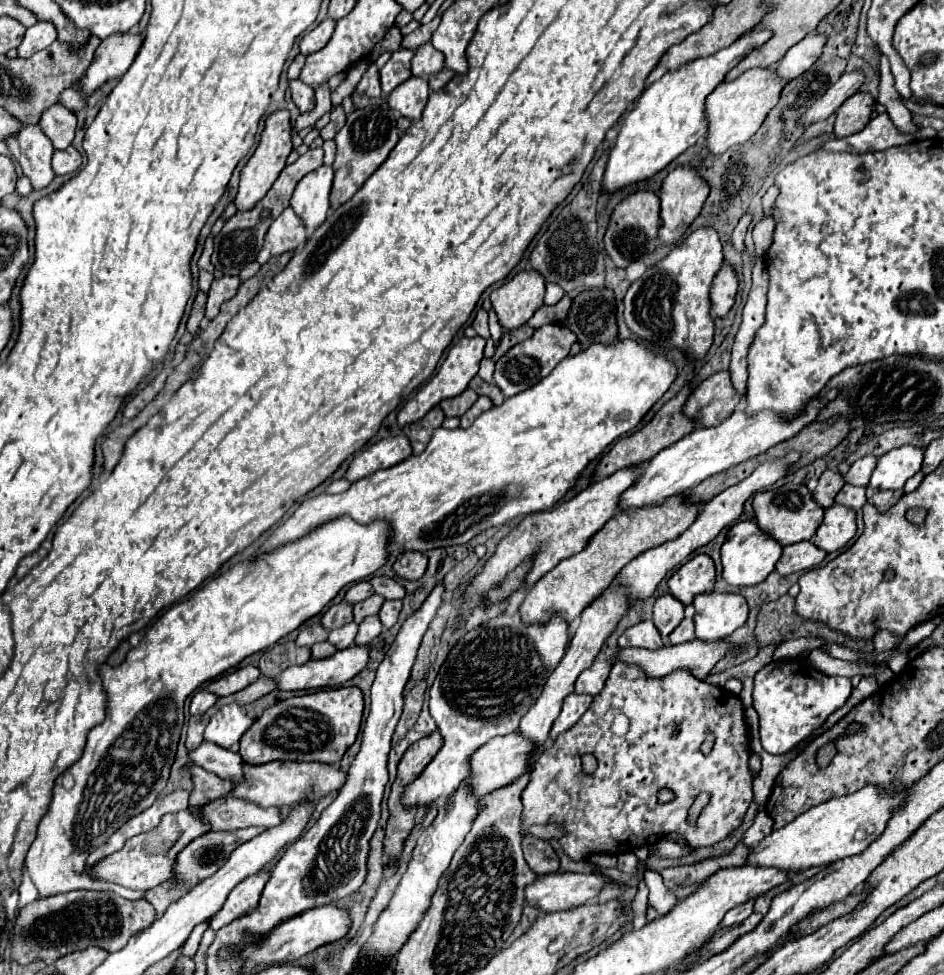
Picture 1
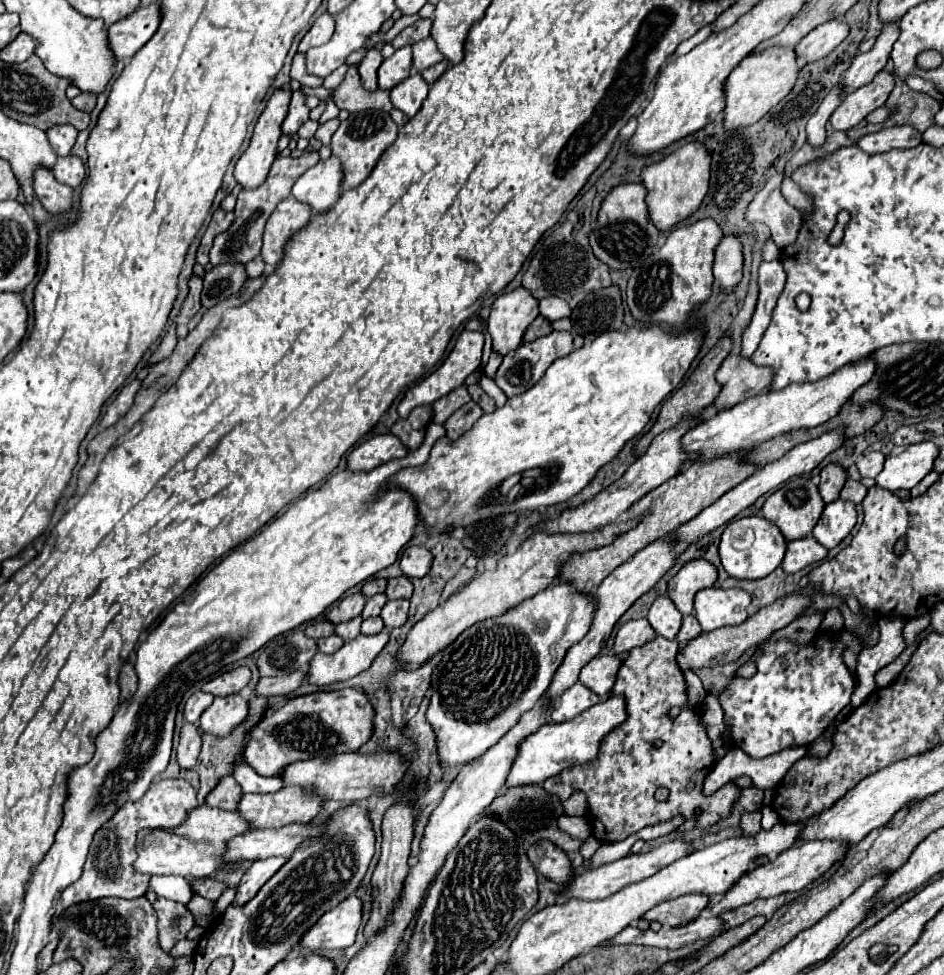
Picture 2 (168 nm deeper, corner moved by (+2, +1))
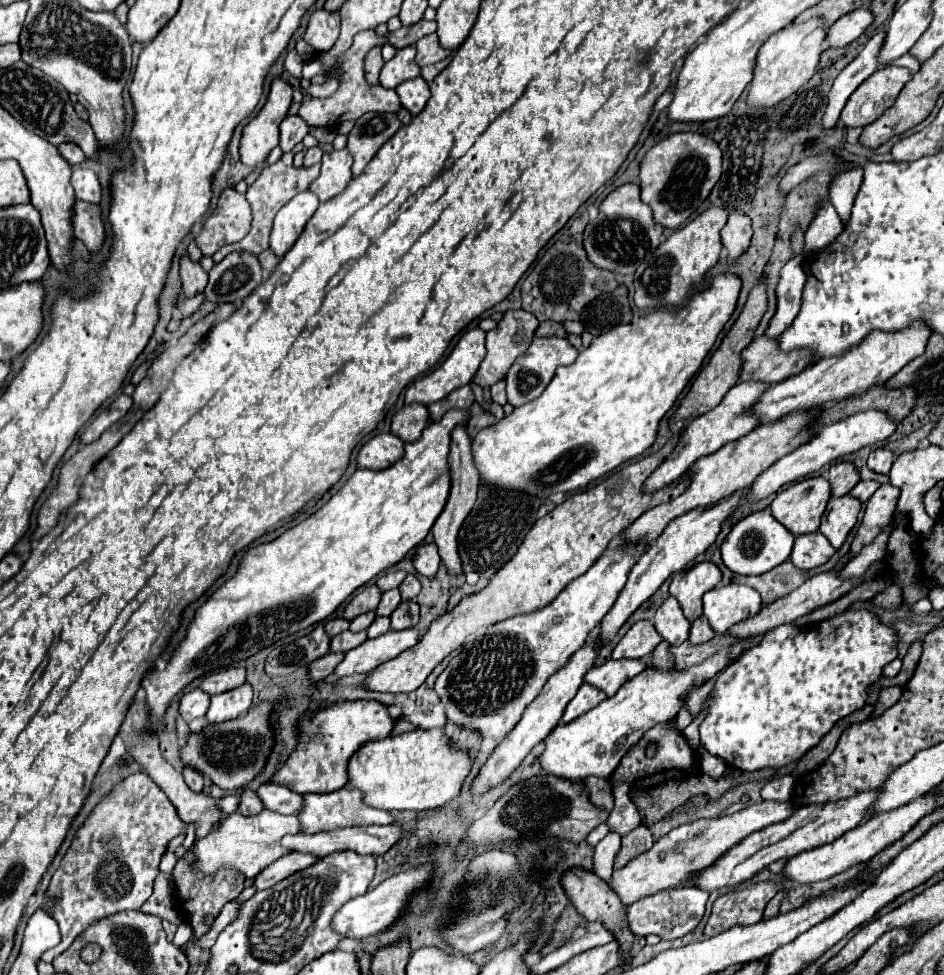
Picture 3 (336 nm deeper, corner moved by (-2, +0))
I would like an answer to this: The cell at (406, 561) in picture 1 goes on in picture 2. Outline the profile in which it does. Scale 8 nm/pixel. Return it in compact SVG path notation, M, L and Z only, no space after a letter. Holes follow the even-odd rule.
M407 547L401 555L401 571L407 577L425 577L431 567L431 553L425 547Z

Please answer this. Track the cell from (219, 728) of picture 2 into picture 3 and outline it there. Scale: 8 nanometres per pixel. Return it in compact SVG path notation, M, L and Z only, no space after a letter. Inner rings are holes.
M243 684L241 688L233 688L225 694L211 696L211 706L205 714L207 722L225 722L225 720L235 720L237 716L245 714L253 704L253 688L251 684Z

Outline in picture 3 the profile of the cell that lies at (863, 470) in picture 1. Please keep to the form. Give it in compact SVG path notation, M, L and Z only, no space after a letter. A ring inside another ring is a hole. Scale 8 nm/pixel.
M877 448L869 454L869 462L867 466L873 470L873 472L879 472L879 474L887 474L891 470L891 464L895 460L895 454L887 448Z

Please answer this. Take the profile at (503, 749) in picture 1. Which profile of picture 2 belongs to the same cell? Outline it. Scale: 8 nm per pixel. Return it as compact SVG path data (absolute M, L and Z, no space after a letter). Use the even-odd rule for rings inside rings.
M607 697L601 703L593 705L591 711L583 711L569 723L541 725L535 733L531 733L529 737L525 737L519 743L517 757L507 775L505 787L511 789L511 787L523 787L523 785L535 785L535 783L539 785L539 783L543 783L543 779L549 779L567 767L581 765L581 763L595 759L595 755L599 751L599 741L611 729L615 729L619 723L623 723L625 717L627 717L627 713L625 713L623 697Z

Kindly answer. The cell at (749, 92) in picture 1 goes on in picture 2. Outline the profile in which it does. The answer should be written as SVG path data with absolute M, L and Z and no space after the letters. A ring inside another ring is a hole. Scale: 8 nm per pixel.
M771 47L763 53L751 53L745 57L733 73L725 79L725 109L723 109L723 127L725 131L737 131L739 127L749 127L757 123L767 111L771 111L795 85L799 67L793 49Z

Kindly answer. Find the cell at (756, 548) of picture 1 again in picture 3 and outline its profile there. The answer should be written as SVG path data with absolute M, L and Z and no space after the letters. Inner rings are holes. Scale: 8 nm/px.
M765 508L761 512L753 512L749 516L745 516L731 528L731 532L727 534L727 538L721 544L721 556L723 556L725 566L731 572L743 574L743 576L753 576L753 574L759 576L759 574L765 574L771 568L775 568L777 564L785 562L791 556L793 540L795 540L795 536L771 516L769 508Z

